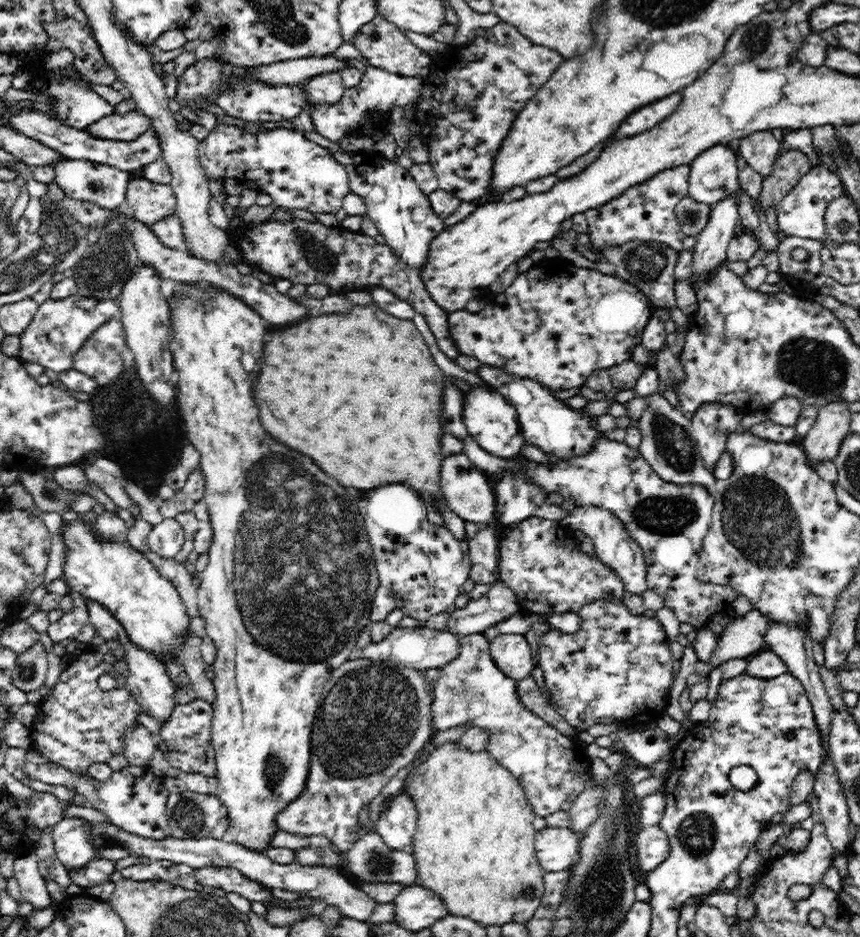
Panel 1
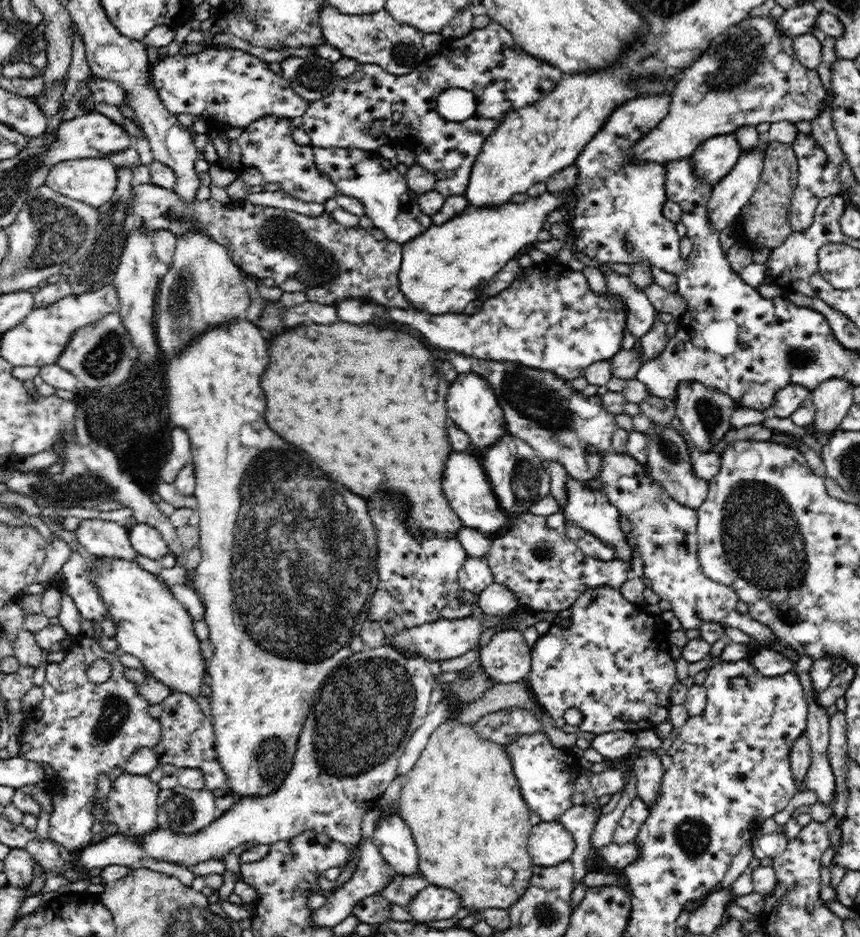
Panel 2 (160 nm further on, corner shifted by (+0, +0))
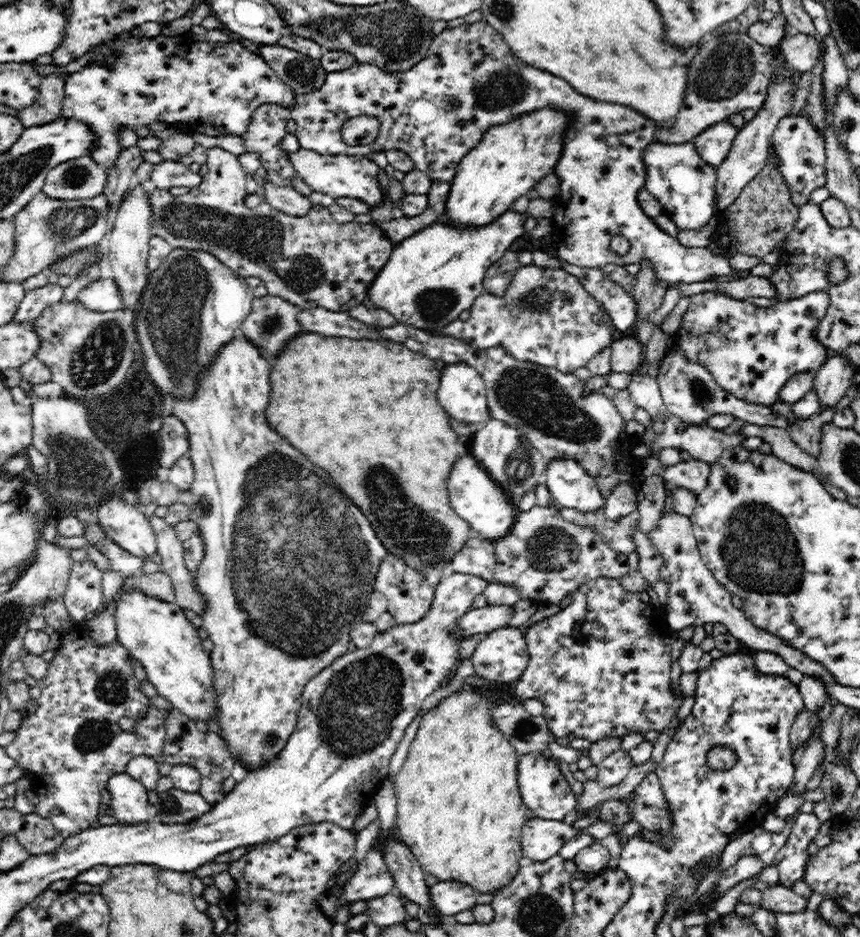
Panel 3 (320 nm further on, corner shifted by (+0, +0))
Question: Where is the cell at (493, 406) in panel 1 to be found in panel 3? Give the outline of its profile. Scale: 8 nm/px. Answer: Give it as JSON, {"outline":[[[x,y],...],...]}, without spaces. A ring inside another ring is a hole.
{"outline":[[[446,363],[442,368],[439,390],[440,404],[456,420],[474,428],[491,420],[486,385],[472,366]]]}

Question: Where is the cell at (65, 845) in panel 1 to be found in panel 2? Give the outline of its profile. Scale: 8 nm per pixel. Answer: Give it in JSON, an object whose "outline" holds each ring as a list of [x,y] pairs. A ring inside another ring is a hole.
{"outline":[[[79,637],[66,648],[65,658],[61,662],[51,662],[46,665],[46,681],[41,688],[44,698],[38,706],[31,711],[23,733],[19,736],[19,757],[37,762],[41,767],[51,766],[55,779],[48,783],[52,794],[52,813],[50,813],[50,828],[48,839],[56,842],[61,848],[68,849],[70,853],[82,853],[92,840],[94,824],[94,798],[97,798],[96,784],[98,778],[114,768],[124,768],[134,752],[141,748],[153,748],[161,745],[162,727],[159,719],[150,716],[147,708],[150,703],[144,695],[140,695],[135,683],[125,678],[125,667],[118,661],[116,652],[106,652],[98,642],[92,638]],[[102,658],[110,664],[112,676],[104,684],[92,684],[86,671],[94,660]]]}

